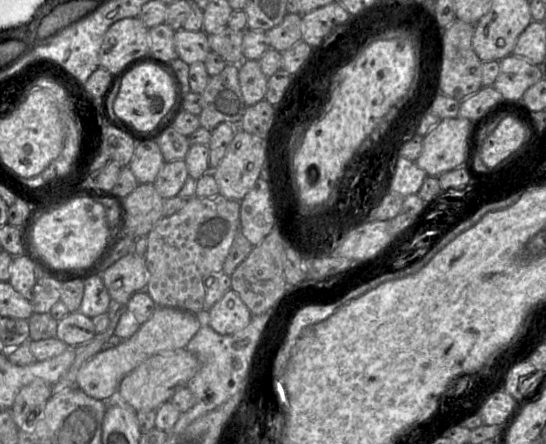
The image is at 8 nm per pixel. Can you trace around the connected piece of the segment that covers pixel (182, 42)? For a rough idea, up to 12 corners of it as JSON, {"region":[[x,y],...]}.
{"region":[[175,30],[176,57],[188,65],[210,53],[204,31]]}

